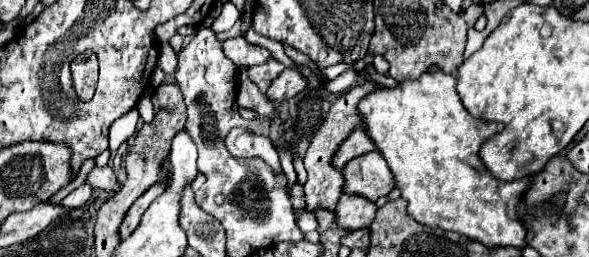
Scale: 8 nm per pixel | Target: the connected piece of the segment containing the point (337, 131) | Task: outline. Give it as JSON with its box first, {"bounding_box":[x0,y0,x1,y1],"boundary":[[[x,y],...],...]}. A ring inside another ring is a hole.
{"bounding_box":[303,80,381,212],"boundary":[[[365,80],[365,82],[357,84],[357,86],[353,86],[349,92],[343,92],[343,94],[337,98],[337,102],[331,106],[331,110],[329,110],[325,122],[321,124],[319,132],[315,134],[315,138],[313,138],[313,142],[311,142],[309,150],[307,150],[307,154],[305,154],[305,158],[303,158],[305,170],[307,170],[307,174],[309,174],[309,180],[307,180],[307,184],[303,186],[305,200],[307,200],[307,210],[309,210],[309,212],[313,212],[313,210],[317,210],[317,208],[329,208],[329,210],[333,210],[333,208],[337,206],[337,200],[339,200],[339,196],[341,196],[341,192],[343,192],[343,186],[345,186],[345,176],[343,176],[341,170],[337,170],[337,168],[333,166],[333,156],[335,156],[337,148],[343,144],[345,136],[349,136],[349,134],[363,122],[363,116],[359,114],[357,104],[361,102],[363,96],[375,92],[377,88],[381,88],[377,82]]]}

